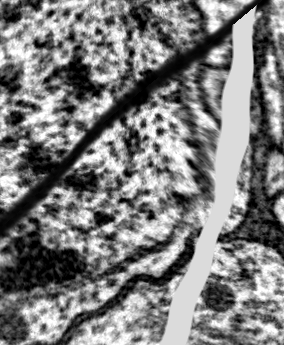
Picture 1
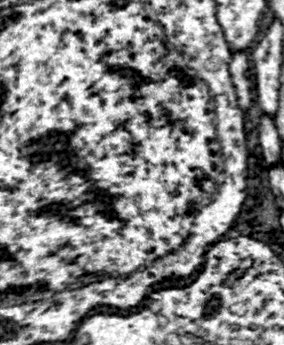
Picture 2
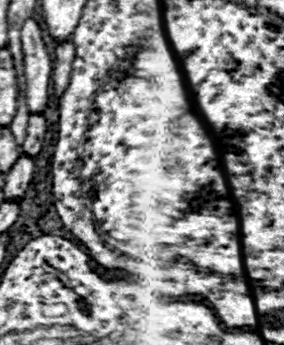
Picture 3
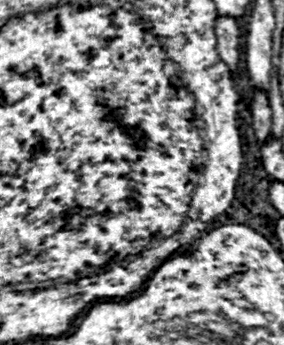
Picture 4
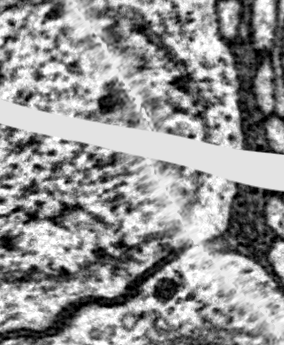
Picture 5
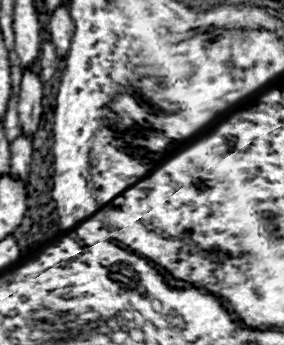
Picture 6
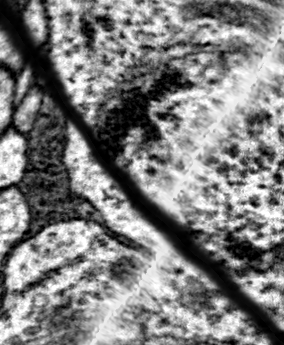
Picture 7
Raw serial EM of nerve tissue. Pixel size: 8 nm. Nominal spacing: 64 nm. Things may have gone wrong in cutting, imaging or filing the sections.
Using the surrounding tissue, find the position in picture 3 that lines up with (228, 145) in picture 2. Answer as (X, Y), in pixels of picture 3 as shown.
(68, 153)

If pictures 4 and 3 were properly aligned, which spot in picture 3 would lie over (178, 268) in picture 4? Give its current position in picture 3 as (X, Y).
(118, 279)

